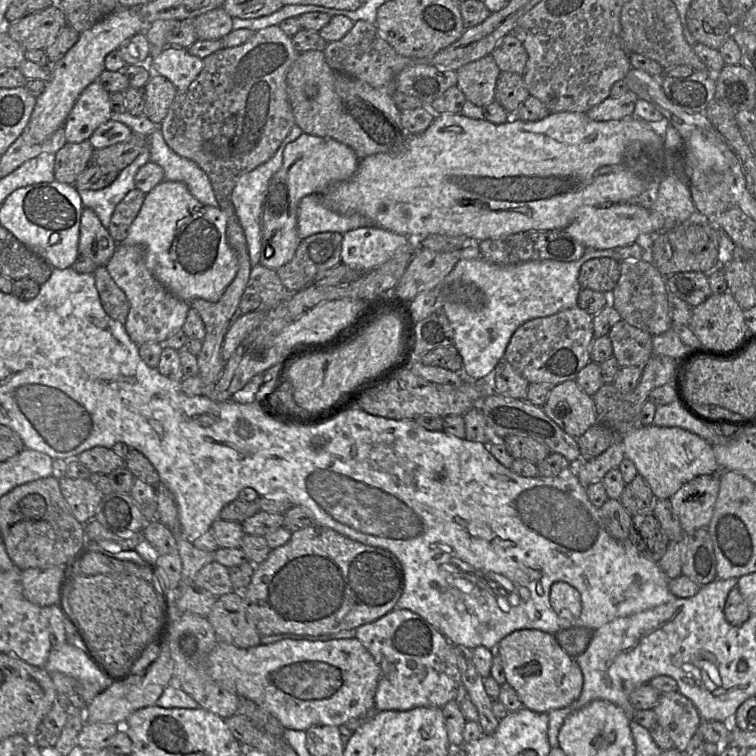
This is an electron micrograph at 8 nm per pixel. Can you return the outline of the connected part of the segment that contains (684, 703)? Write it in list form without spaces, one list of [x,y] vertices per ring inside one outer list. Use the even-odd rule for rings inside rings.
[[[679,691],[662,693],[652,710],[658,725],[668,733],[675,749],[682,753],[702,722],[693,702]]]

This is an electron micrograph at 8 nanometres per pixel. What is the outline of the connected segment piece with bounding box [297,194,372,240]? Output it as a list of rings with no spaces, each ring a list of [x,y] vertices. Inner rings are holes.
[[[310,194],[301,199],[298,206],[297,233],[305,239],[321,232],[344,234],[372,223],[360,214],[339,214],[325,206],[322,194]]]

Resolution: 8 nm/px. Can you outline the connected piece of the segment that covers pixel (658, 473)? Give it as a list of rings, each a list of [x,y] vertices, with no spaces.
[[[641,426],[621,437],[625,458],[633,461],[657,499],[670,499],[685,483],[700,475],[718,474],[721,469],[712,445],[679,427]]]

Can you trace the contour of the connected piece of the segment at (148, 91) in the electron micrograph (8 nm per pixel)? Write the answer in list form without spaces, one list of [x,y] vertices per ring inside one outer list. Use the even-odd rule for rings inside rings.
[[[153,74],[143,91],[145,95],[144,115],[160,127],[178,89],[166,77]]]

